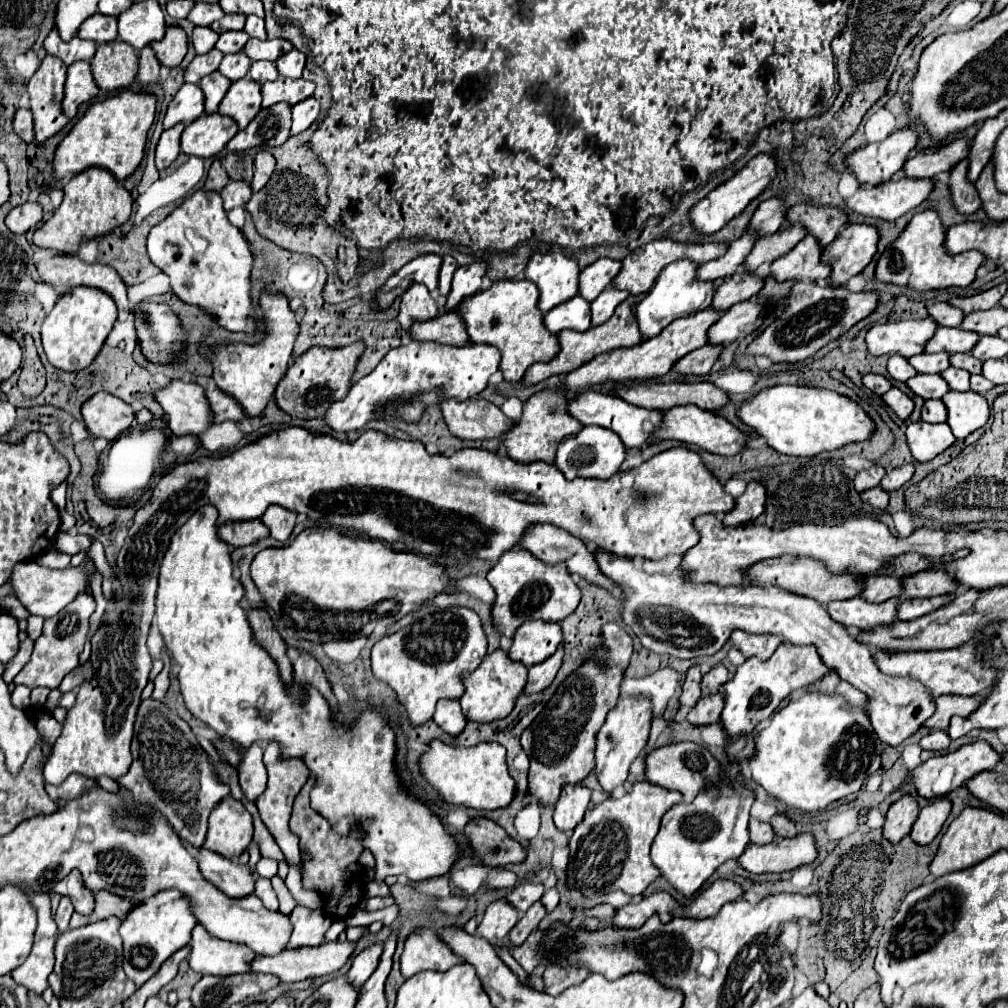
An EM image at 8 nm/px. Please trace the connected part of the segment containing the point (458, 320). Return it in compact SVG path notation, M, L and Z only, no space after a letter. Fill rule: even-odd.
M446 311L428 321L412 323L412 329L408 331L408 335L418 341L436 339L438 343L444 343L444 345L466 345L468 343L464 321L458 313L452 313L452 311Z

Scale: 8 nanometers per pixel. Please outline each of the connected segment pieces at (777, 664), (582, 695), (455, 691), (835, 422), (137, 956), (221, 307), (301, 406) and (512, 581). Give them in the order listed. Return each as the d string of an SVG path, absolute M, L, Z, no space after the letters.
M788 641L780 643L778 649L772 653L772 657L766 661L760 661L756 657L746 659L736 669L736 675L722 687L722 691L726 695L726 707L722 711L722 723L724 723L728 737L736 739L736 737L740 737L740 733L746 733L746 737L748 737L746 747L732 761L748 759L752 755L752 731L754 731L754 727L760 721L768 719L784 697L788 697L796 689L808 687L810 683L818 681L820 677L824 677L830 671L832 671L830 667L824 667L824 661L820 659L816 647L812 647L812 645L796 647Z
M606 623L602 635L604 645L610 649L604 667L588 661L578 671L574 671L558 687L534 723L522 733L522 749L530 757L528 791L542 805L554 805L566 783L580 783L594 769L596 735L604 725L608 711L612 711L612 707L618 703L622 673L632 655L632 637L616 623Z
M468 607L420 609L396 633L382 637L372 647L374 677L384 681L398 695L410 725L426 723L438 699L460 699L464 693L462 675L472 673L486 655L486 635L480 617Z
M776 385L760 391L752 399L744 401L738 417L762 435L770 447L784 455L814 457L822 451L834 451L848 443L866 441L876 433L876 423L850 397L828 389L800 385Z
M176 889L160 891L154 897L146 899L144 903L136 905L120 927L120 937L124 941L122 967L128 979L132 979L136 987L142 987L142 983L146 983L152 975L156 975L160 965L172 953L176 953L180 947L184 947L190 941L194 927L196 927L196 917L192 915L192 905Z
M198 189L178 205L164 221L148 233L148 255L152 263L170 277L172 291L186 303L198 305L218 317L218 323L230 331L254 333L254 315L250 305L250 247L230 221L216 191Z
M360 339L344 347L310 347L290 365L284 379L278 383L274 395L278 407L300 419L322 417L332 403L344 399L344 395L350 391L354 369L364 351L366 345Z
M514 547L514 551L504 553L500 561L488 571L488 581L496 591L496 601L492 605L494 629L508 639L512 639L516 629L528 619L562 621L576 609L580 601L580 589L572 581L564 563L552 567L536 559L530 551L524 551L524 547Z

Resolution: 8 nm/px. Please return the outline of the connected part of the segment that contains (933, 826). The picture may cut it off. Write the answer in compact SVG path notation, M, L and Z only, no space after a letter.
M936 799L928 807L924 807L912 827L910 837L920 845L928 845L940 833L944 821L950 815L950 809L952 809L952 803L948 799Z

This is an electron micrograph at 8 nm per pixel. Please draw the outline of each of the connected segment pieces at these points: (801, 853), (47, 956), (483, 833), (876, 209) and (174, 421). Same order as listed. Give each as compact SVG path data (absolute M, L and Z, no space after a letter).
M798 833L792 839L776 837L768 845L752 845L738 857L740 865L752 873L782 873L808 865L818 857L812 833Z
M30 890L30 901L38 913L38 927L34 933L34 947L28 959L12 971L16 983L24 985L34 993L42 993L48 987L48 975L54 967L54 941L56 941L56 923L50 911L48 893L36 893Z
M478 817L468 821L468 825L464 827L464 835L472 847L474 857L488 867L520 863L526 857L522 845L490 819Z
M896 175L876 187L860 187L850 199L844 199L844 209L866 217L896 221L906 211L918 207L930 191L930 179L908 179Z
M174 379L168 387L156 391L156 401L168 415L168 427L174 435L200 435L212 425L212 411L204 389L198 383Z

